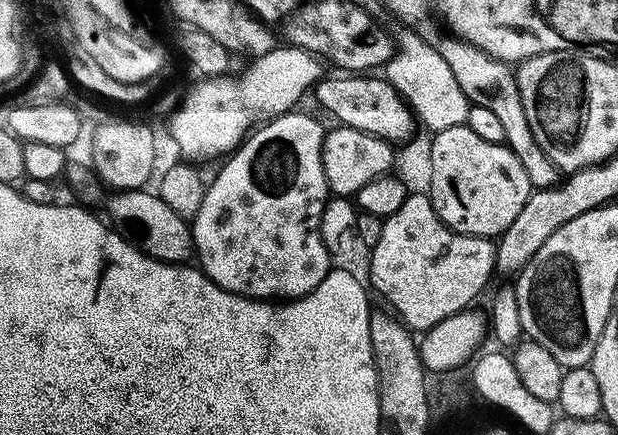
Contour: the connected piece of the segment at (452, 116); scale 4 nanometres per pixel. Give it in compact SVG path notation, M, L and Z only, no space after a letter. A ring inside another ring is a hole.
M401 28L395 34L397 51L384 67L385 80L397 91L411 112L431 130L437 133L450 128L465 126L471 103L456 82L452 67L445 62L430 44L424 43L414 29ZM401 31L401 32L400 32Z

